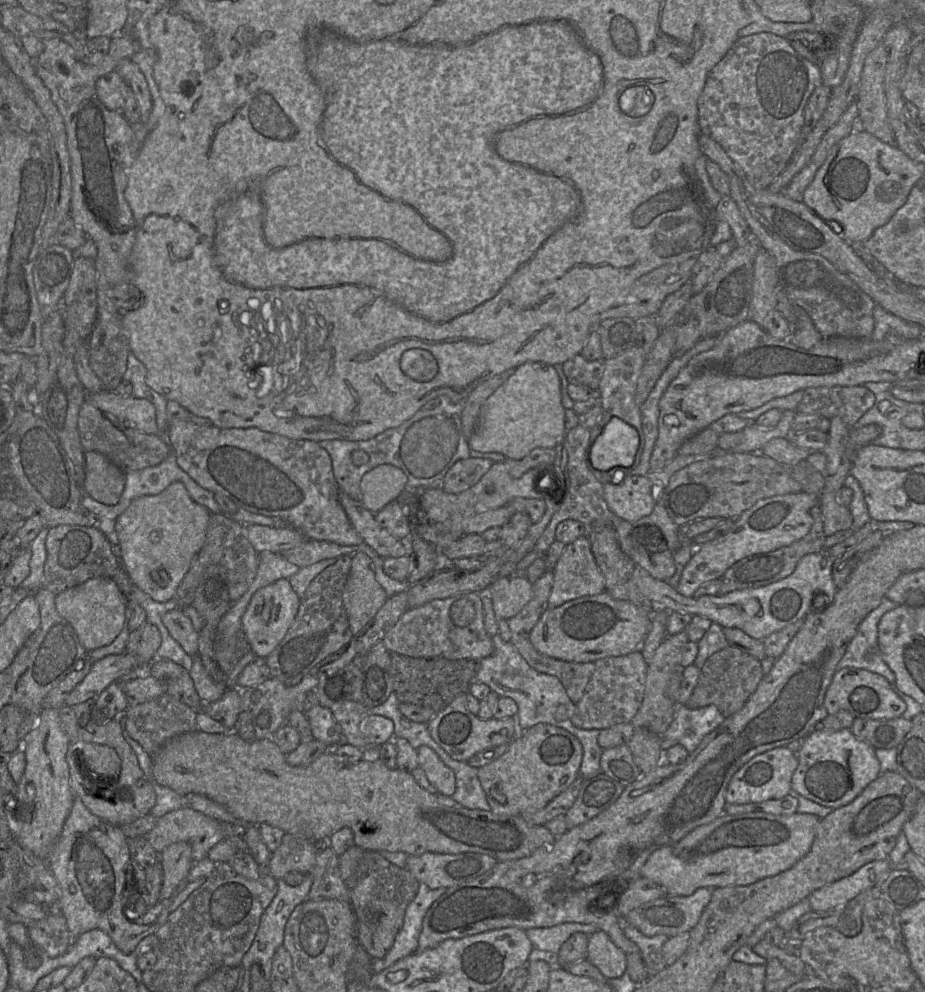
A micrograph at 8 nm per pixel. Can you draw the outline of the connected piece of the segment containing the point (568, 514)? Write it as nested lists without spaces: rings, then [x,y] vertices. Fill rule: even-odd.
[[[578,424],[566,432],[565,449],[561,460],[561,468],[565,476],[564,500],[553,514],[548,526],[538,539],[535,548],[540,555],[545,555],[551,544],[556,540],[556,529],[565,520],[577,520],[588,530],[591,528],[612,527],[615,515],[611,512],[604,498],[603,484],[594,476],[589,464],[590,429]]]

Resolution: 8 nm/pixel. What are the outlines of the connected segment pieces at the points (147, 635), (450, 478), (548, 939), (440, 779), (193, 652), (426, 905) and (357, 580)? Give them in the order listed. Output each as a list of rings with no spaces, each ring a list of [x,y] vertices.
[[[146,621],[129,633],[126,652],[134,656],[140,668],[146,668],[156,659],[160,644],[161,635],[158,628]]]
[[[485,458],[461,459],[447,471],[441,482],[441,488],[450,494],[459,494],[476,485],[488,472],[494,462]]]
[[[563,923],[552,927],[530,928],[526,935],[533,949],[558,953],[561,945],[574,933],[582,932],[591,935],[598,928],[593,924]]]
[[[420,746],[417,750],[419,767],[421,767],[429,782],[437,789],[437,793],[451,797],[456,790],[456,778],[454,772],[446,766],[435,751],[428,746]]]
[[[181,608],[170,610],[163,614],[161,619],[170,635],[184,651],[192,657],[198,656],[199,633],[183,610]]]
[[[419,883],[416,897],[407,906],[402,927],[386,955],[372,961],[372,972],[379,973],[393,965],[398,960],[417,950],[423,919],[432,906],[447,890],[447,888],[431,889],[424,883]]]
[[[361,551],[355,552],[343,590],[343,604],[353,635],[373,619],[387,598],[385,590],[375,578],[371,558]]]

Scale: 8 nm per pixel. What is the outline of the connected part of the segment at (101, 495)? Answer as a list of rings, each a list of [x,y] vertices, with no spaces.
[[[85,452],[83,492],[106,505],[116,505],[125,486],[125,473],[104,455]]]

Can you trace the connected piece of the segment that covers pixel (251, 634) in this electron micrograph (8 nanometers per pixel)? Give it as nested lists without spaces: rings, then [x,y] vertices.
[[[279,579],[253,594],[242,616],[242,627],[253,653],[258,658],[266,659],[283,640],[297,615],[300,600],[289,579]]]

